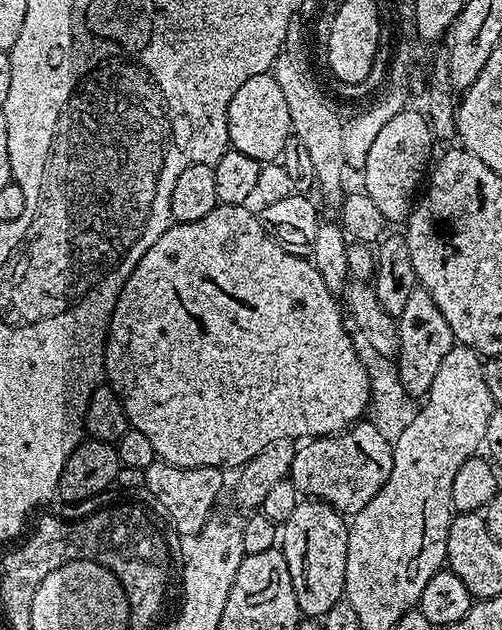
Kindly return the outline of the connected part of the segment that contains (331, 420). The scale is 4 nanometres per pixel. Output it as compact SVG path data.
M219 204L200 220L171 224L162 233L160 240L156 240L156 244L152 244L152 248L144 252L136 268L132 268L128 280L118 293L110 317L110 329L106 335L105 377L122 401L127 423L133 429L144 432L144 436L148 436L148 441L152 443L155 455L173 466L240 468L245 462L252 460L252 456L264 452L268 444L276 444L276 440L309 440L324 438L328 434L340 434L347 426L359 421L370 405L367 363L358 359L358 350L346 331L348 322L339 299L328 288L328 284L320 280L320 272L316 272L313 261L310 258L292 256L292 252L284 252L284 248L280 248L280 244L276 244L276 240L272 240L272 236L264 232L258 214L250 209L249 205Z

